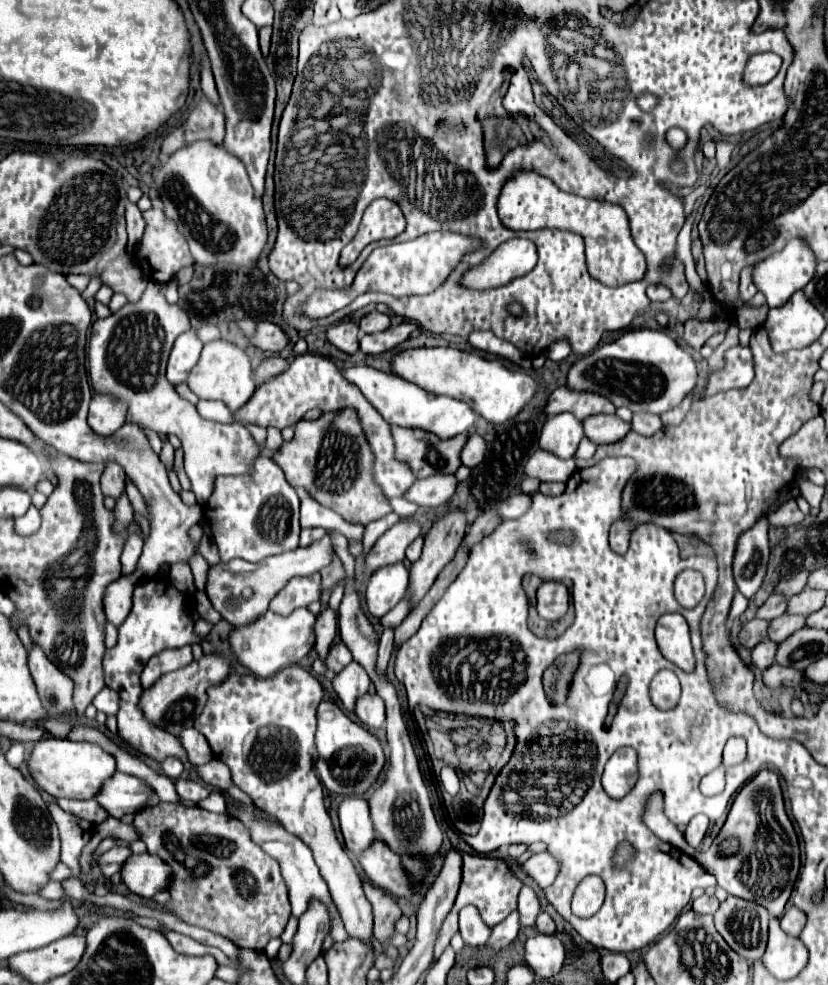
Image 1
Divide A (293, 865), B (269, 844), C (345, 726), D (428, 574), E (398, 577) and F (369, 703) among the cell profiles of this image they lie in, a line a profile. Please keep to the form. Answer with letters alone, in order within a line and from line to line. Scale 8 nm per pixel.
A B
C
D
E
F

